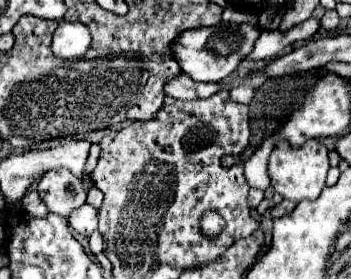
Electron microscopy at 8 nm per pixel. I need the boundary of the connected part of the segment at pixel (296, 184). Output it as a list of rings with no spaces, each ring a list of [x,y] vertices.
[[[309,139],[309,143],[303,143],[301,147],[289,147],[289,143],[277,143],[273,149],[273,155],[269,157],[269,177],[271,177],[271,187],[275,193],[279,193],[283,199],[289,201],[315,201],[325,187],[325,177],[329,171],[329,159],[327,159],[327,147],[317,141]]]

